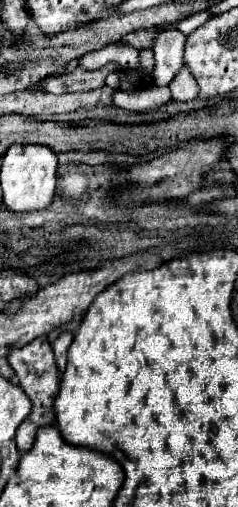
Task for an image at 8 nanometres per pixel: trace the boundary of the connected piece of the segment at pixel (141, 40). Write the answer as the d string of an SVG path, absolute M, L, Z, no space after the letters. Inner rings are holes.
M153 27L153 29L147 29L147 31L133 31L133 33L125 35L125 37L121 39L121 43L133 45L133 47L137 47L137 49L151 49L155 37L159 35L159 31L161 31L161 29L155 29L155 27Z

